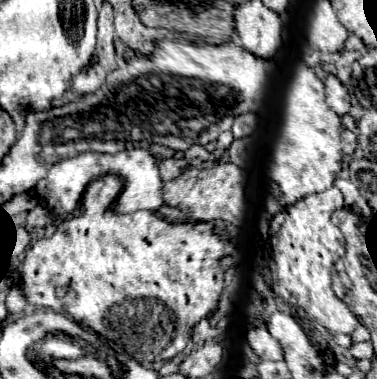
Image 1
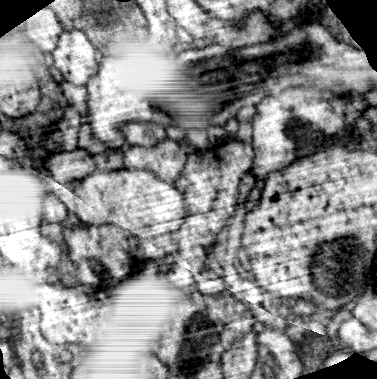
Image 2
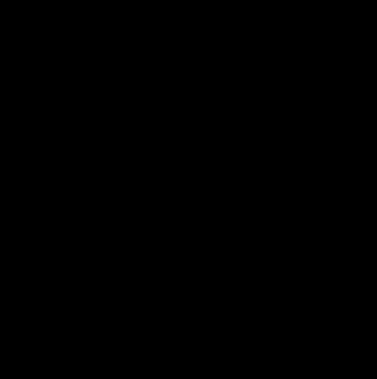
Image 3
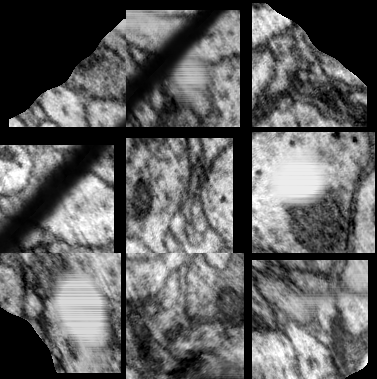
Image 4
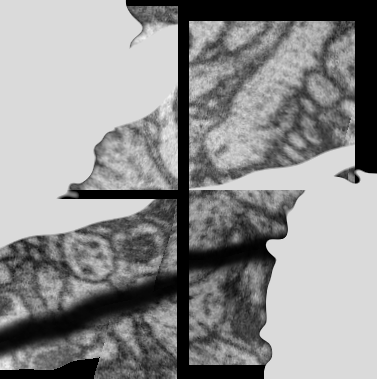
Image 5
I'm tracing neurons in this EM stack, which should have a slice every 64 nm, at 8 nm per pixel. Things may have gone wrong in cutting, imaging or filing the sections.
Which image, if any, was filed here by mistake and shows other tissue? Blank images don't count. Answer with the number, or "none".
none

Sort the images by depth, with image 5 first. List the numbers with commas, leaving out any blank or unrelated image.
5, 4, 2, 1

